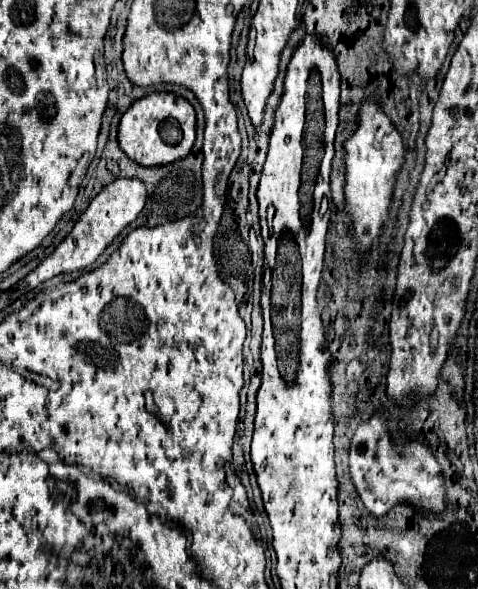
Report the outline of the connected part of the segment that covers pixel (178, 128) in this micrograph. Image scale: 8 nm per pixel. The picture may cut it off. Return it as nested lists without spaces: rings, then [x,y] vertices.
[[[156,92],[136,100],[120,120],[120,148],[142,166],[164,166],[190,154],[196,140],[196,112],[192,104],[172,92]]]

